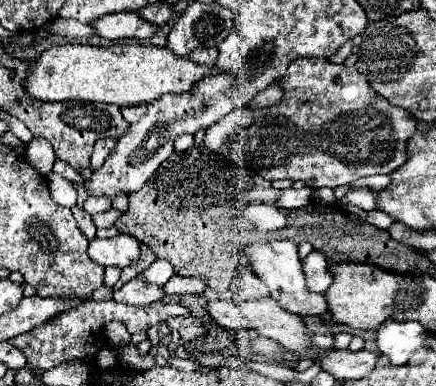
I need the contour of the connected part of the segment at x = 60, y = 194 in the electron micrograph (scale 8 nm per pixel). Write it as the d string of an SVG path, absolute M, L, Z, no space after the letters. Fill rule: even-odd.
M52 172L46 180L48 180L50 194L52 194L52 198L56 200L56 204L66 206L66 208L76 206L76 190L74 190L74 186L72 186L68 180L64 180L62 176L58 176L58 174L54 174L54 172Z

